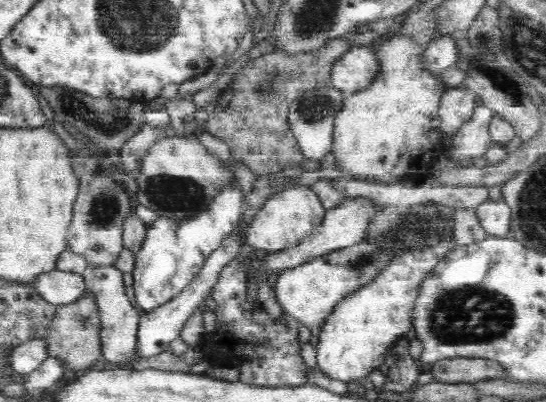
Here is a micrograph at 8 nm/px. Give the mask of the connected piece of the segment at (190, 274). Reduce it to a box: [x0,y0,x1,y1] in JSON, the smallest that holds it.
[131,183,243,313]

